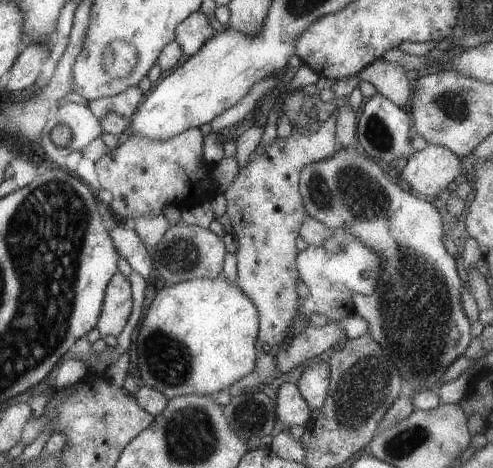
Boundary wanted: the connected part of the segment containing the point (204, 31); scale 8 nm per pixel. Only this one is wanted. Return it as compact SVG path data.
M197 10L175 27L174 41L179 44L182 52L189 56L199 50L202 42L214 34L215 31L207 22L207 18Z

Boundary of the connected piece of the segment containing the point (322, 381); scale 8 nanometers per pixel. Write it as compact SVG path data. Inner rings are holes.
M313 362L305 366L296 381L296 385L310 410L318 409L323 404L325 396L327 396L327 363Z

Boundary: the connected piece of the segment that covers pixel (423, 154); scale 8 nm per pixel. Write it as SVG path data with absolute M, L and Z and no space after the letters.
M427 144L407 159L400 176L408 184L410 193L436 197L462 172L461 159L448 148Z

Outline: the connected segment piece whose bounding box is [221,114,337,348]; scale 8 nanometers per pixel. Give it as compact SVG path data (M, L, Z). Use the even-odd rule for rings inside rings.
M333 114L328 116L315 130L307 133L297 128L282 140L274 142L259 157L249 155L250 160L238 172L237 178L221 193L225 201L225 214L231 222L233 236L238 242L236 256L235 286L246 295L255 306L258 314L258 331L256 334L258 346L269 348L281 344L287 336L289 323L294 321L298 312L297 292L295 284L300 280L296 267L297 248L295 238L298 236L299 227L307 216L306 210L298 191L298 174L301 168L309 163L316 163L334 156L337 148L334 144L334 119Z

